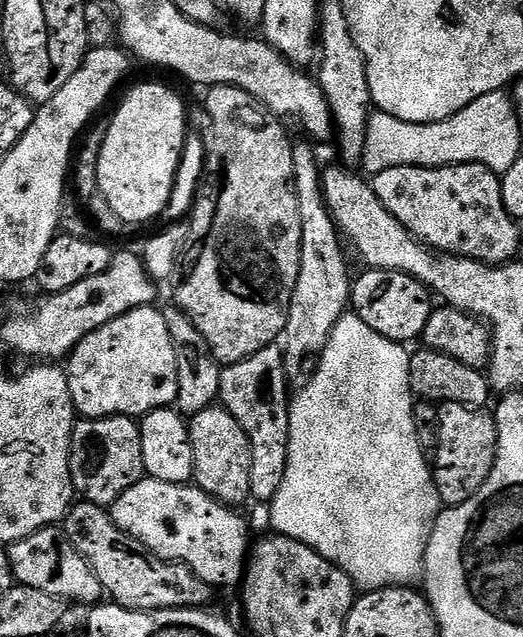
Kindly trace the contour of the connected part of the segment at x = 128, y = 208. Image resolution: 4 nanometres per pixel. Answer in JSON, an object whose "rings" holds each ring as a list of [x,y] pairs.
{"rings":[[[140,85],[125,95],[96,157],[96,185],[118,220],[144,225],[163,215],[176,185],[187,129],[184,101],[174,90],[164,85]]]}

